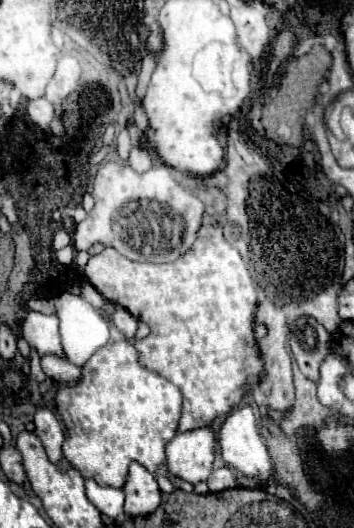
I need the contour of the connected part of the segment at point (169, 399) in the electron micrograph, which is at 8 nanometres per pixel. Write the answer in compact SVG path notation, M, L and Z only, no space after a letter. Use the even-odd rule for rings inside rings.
M126 340L112 342L100 348L92 360L86 362L82 380L66 388L62 386L56 396L56 408L64 426L68 426L68 438L64 440L62 452L64 458L84 476L96 480L100 486L122 488L128 474L128 464L132 460L146 466L154 472L158 466L166 463L165 446L168 440L176 434L178 420L182 414L182 392L170 384L166 378L142 368L138 364L138 352Z

